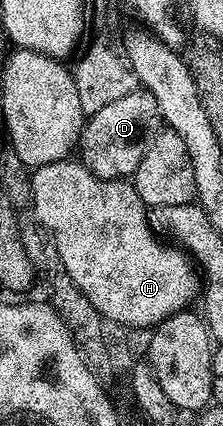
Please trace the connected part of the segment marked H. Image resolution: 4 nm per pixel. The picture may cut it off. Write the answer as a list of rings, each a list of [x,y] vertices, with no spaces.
[[[54,161],[50,165],[35,168],[31,175],[33,203],[31,206],[36,212],[36,220],[45,231],[51,233],[54,245],[58,245],[58,257],[62,257],[62,265],[66,265],[66,273],[74,277],[74,285],[78,285],[78,289],[82,289],[82,293],[90,297],[90,305],[94,305],[94,309],[98,309],[98,313],[104,316],[109,324],[121,323],[122,326],[128,327],[127,329],[152,329],[163,323],[165,319],[169,319],[171,315],[185,310],[191,304],[188,302],[195,295],[197,298],[201,294],[202,279],[193,262],[179,250],[171,251],[168,245],[161,242],[148,228],[148,207],[138,197],[135,182],[128,179],[100,179],[94,173],[87,171],[79,161]]]

